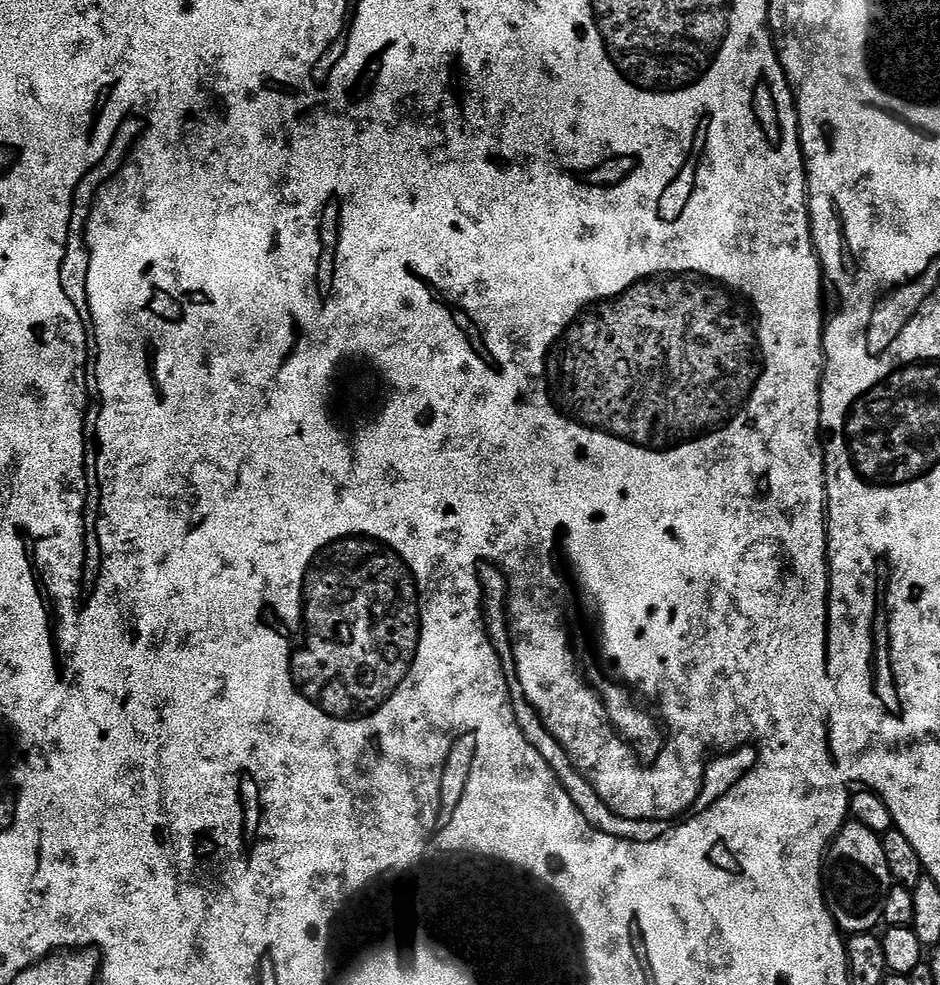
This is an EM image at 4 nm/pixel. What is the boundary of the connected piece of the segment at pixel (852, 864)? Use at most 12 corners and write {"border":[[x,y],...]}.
{"border":[[846,822],[824,855],[844,934],[881,927],[893,886],[881,833]]}

